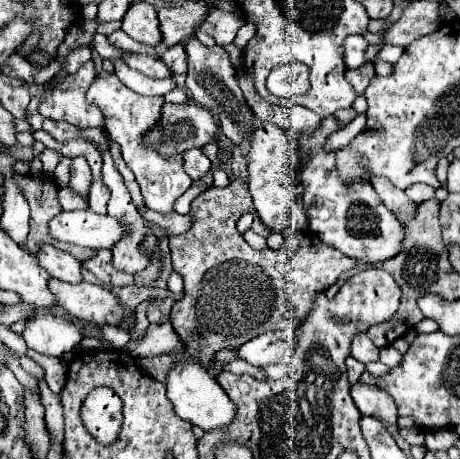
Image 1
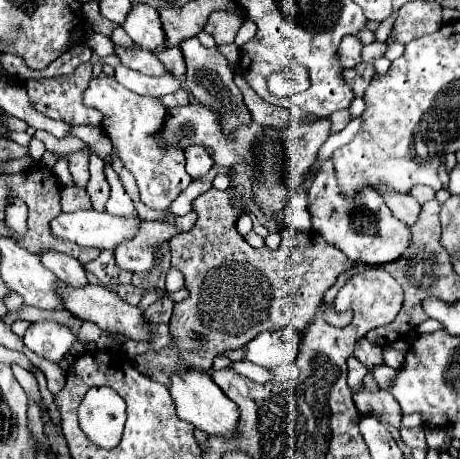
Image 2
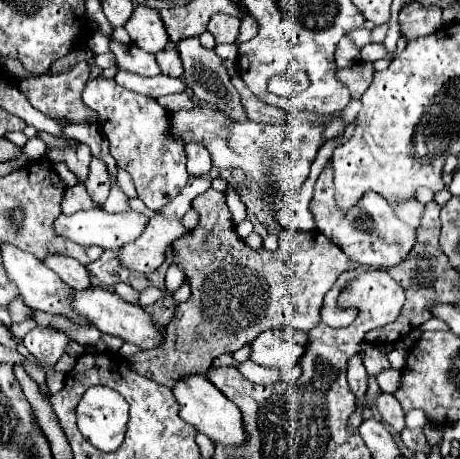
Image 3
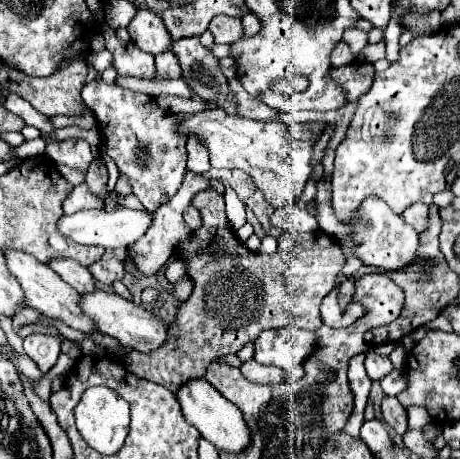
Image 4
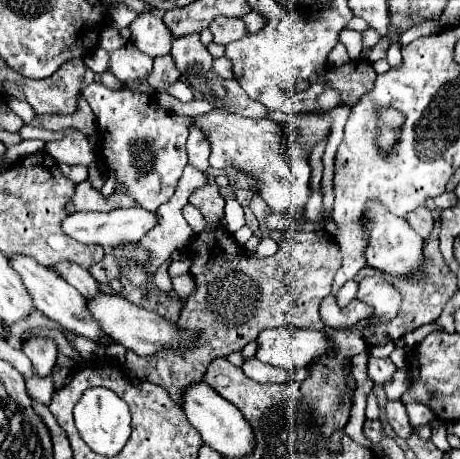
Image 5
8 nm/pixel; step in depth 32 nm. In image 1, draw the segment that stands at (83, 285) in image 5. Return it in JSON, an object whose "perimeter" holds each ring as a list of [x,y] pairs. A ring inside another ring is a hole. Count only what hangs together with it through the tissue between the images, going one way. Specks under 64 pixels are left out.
{"perimeter":[[[40,244],[36,258],[38,258],[40,266],[54,278],[60,278],[64,282],[82,282],[80,264],[72,254],[60,250],[52,244]]]}

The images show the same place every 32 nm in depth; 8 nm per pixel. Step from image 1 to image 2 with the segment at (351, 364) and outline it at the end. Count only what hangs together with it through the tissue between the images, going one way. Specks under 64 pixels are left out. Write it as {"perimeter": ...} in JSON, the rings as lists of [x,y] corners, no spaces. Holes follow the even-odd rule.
{"perimeter":[[[360,364],[360,366],[356,366],[356,368],[360,368],[360,370],[348,370],[348,384],[350,384],[352,390],[362,388],[362,378],[364,378],[364,374],[366,374],[364,364]]]}

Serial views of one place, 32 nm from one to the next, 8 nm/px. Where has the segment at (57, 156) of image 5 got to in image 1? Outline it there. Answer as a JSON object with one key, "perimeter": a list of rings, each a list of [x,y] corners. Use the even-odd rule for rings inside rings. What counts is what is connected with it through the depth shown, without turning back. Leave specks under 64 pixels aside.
{"perimeter":[[[82,156],[74,158],[70,174],[72,174],[72,176],[70,176],[70,184],[68,184],[68,186],[70,186],[78,196],[82,196],[82,198],[88,200],[90,184],[92,184],[92,170],[90,170],[88,162],[86,162]]]}

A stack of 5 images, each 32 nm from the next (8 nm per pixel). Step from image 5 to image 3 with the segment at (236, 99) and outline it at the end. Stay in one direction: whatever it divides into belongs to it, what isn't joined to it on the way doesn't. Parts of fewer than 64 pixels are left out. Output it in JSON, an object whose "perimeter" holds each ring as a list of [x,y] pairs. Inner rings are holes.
{"perimeter":[[[234,76],[234,78],[232,78],[232,84],[234,84],[236,90],[240,92],[240,96],[242,96],[242,106],[244,106],[244,110],[246,110],[246,114],[248,114],[250,120],[256,120],[256,122],[260,122],[260,124],[278,124],[280,120],[286,122],[286,116],[284,116],[284,118],[278,116],[276,106],[268,106],[268,104],[264,104],[260,98],[256,98],[256,96],[248,90],[248,86],[244,84],[244,80],[242,80],[240,76]]]}

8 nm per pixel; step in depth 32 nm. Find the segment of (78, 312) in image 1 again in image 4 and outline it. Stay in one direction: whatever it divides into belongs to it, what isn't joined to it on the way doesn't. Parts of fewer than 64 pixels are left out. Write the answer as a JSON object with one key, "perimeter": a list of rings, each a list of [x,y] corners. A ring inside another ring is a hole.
{"perimeter":[[[94,290],[88,294],[80,296],[80,310],[90,316],[96,324],[96,328],[116,340],[120,340],[120,344],[124,346],[134,346],[140,352],[150,352],[156,350],[158,346],[164,344],[166,340],[166,330],[168,326],[164,322],[160,322],[152,312],[148,312],[144,306],[138,306],[130,300],[124,300],[122,296],[114,294],[114,292],[106,292],[106,290]]]}

